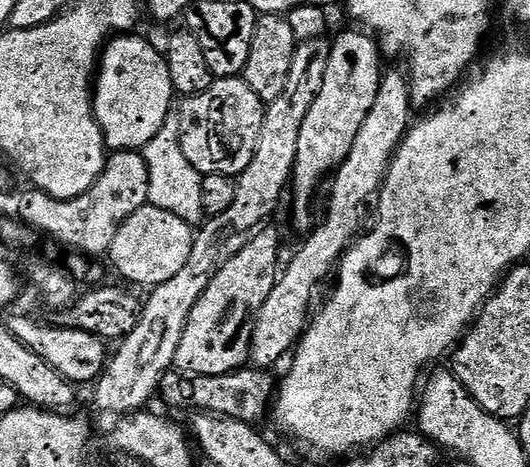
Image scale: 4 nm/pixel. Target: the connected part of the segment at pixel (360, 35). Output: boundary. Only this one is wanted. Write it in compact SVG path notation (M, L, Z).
M350 27L347 33L333 38L330 46L330 58L324 71L324 83L316 95L316 103L308 110L304 127L300 127L300 144L296 146L296 163L292 178L292 197L294 193L294 221L300 228L309 230L310 208L314 205L314 196L322 185L322 180L340 168L356 135L376 103L376 91L382 82L384 72L384 54L375 38L369 32L358 27Z

